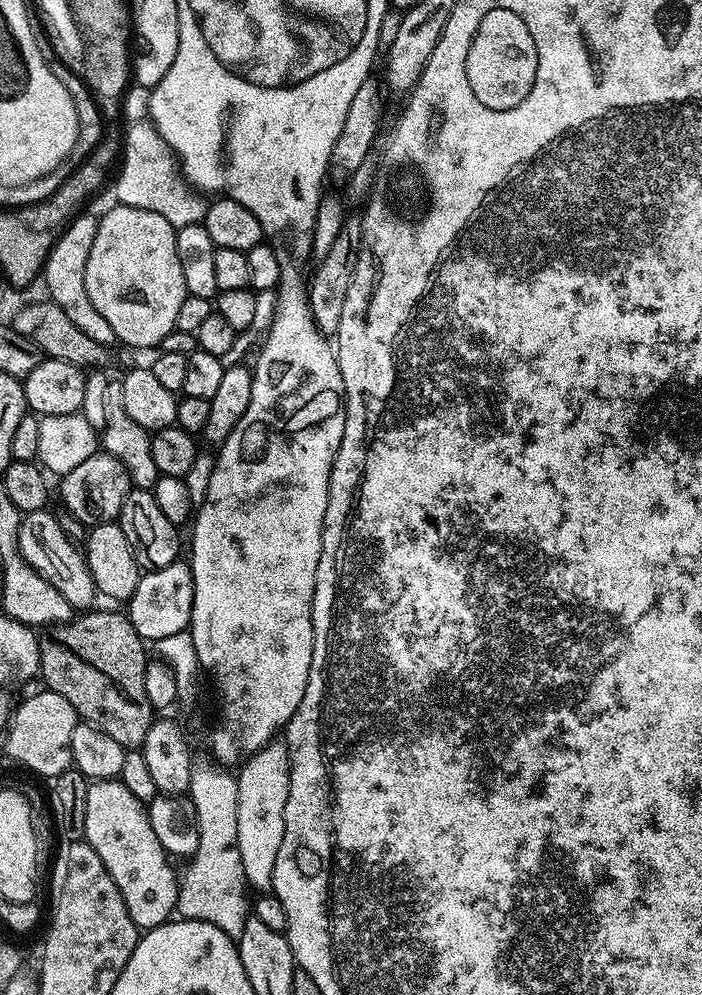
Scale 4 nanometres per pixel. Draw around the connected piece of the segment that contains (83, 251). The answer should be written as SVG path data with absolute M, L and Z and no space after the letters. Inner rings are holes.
M77 215L73 219L50 250L48 261L44 264L42 284L48 287L47 299L51 300L53 304L62 306L66 318L70 318L70 322L74 326L78 326L78 330L82 330L82 334L94 338L94 342L112 346L117 343L114 330L110 330L110 322L106 322L106 318L102 318L102 314L98 314L94 302L90 302L90 294L86 294L86 258L90 258L90 246L94 246L94 234L98 220L95 215L93 217L84 215Z

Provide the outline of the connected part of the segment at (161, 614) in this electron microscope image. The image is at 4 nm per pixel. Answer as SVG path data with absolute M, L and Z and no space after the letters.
M178 558L170 566L162 566L145 571L138 582L138 590L134 590L131 600L126 604L126 615L134 630L145 642L155 642L162 638L170 638L170 634L185 631L192 623L192 607L194 606L194 578L191 567L183 564L183 559Z

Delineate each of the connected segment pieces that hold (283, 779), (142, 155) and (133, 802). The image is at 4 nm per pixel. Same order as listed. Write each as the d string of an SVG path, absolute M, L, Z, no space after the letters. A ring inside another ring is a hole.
M269 742L254 755L239 765L236 785L238 786L238 834L240 853L242 854L242 870L248 879L249 889L260 894L272 892L274 878L274 861L278 859L278 846L282 846L284 833L284 815L286 814L286 798L290 794L290 762L288 761L287 743Z
M143 119L129 123L127 127L128 133L122 136L122 163L119 165L120 177L116 180L115 199L131 208L162 214L162 218L166 218L166 222L170 222L170 226L175 229L201 223L205 201L200 201L201 197L182 181L174 154L158 135L155 126Z
M119 779L89 783L84 840L102 858L102 866L114 878L137 928L157 928L173 919L180 893L178 872L172 869L170 855L154 834L145 801L134 798Z

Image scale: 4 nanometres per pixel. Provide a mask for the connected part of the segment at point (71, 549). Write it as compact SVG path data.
M51 511L26 512L20 517L20 529L18 530L18 546L24 561L66 602L70 602L73 609L88 610L93 607L97 590L94 586L94 578L88 569L88 563L84 561L83 551L79 547L72 545L70 537L64 533L64 528L51 516Z

